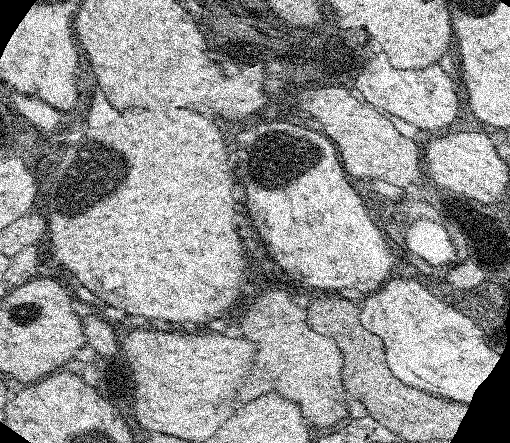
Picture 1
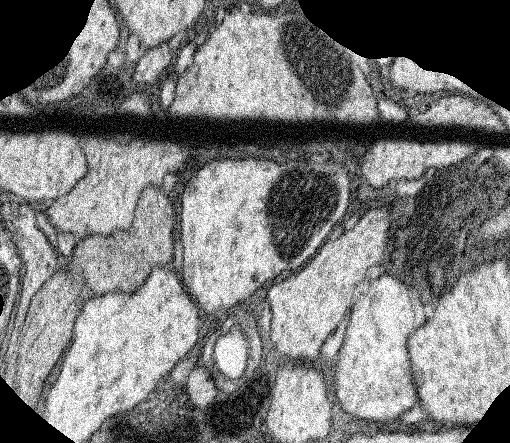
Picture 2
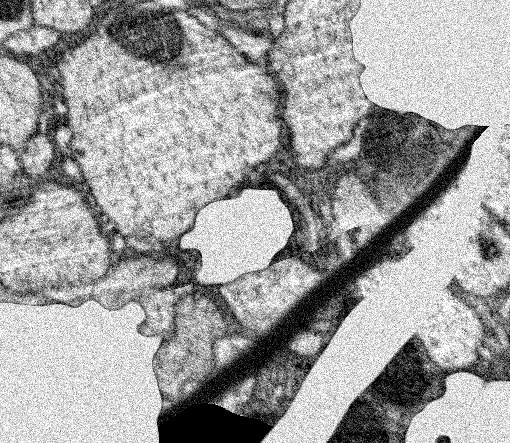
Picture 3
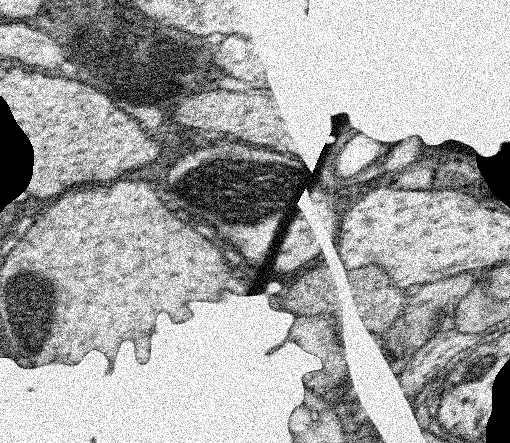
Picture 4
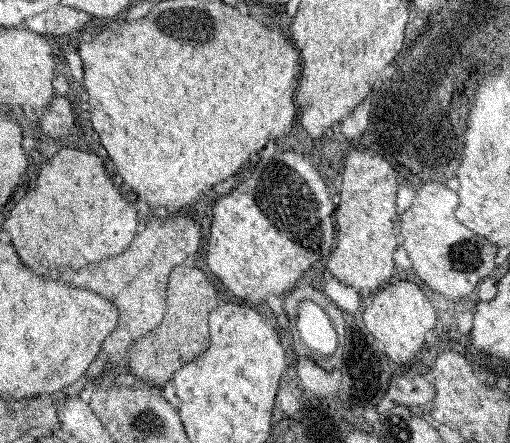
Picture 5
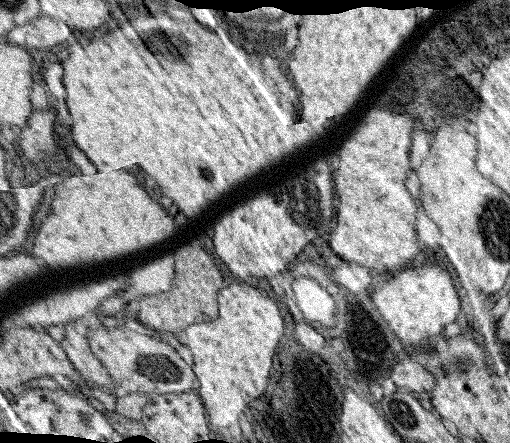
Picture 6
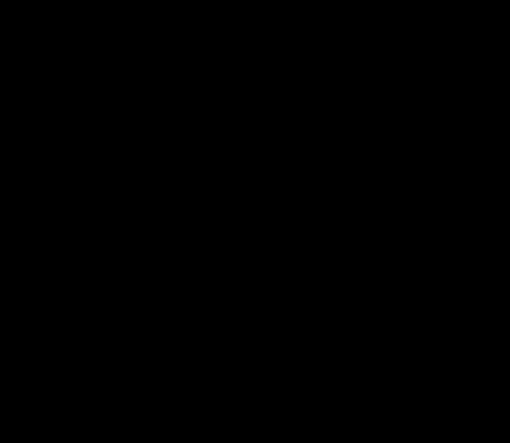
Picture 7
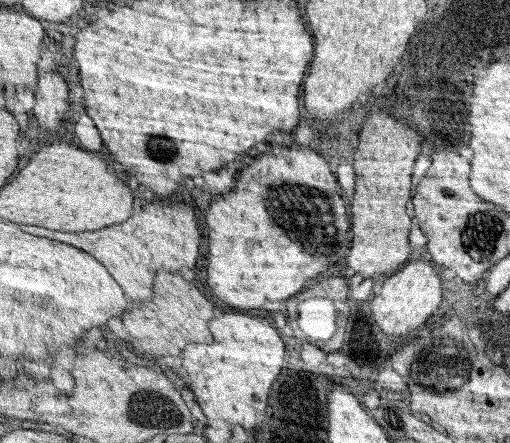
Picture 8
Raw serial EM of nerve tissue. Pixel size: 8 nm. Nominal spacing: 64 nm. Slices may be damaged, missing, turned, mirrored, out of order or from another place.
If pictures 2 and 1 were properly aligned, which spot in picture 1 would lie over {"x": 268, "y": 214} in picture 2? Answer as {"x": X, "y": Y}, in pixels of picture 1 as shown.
{"x": 284, "y": 183}

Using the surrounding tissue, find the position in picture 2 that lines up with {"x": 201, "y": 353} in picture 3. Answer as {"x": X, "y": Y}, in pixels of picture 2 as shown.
{"x": 141, "y": 264}

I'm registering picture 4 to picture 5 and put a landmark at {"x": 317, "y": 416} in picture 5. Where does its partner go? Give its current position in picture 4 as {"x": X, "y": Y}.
{"x": 432, "y": 150}

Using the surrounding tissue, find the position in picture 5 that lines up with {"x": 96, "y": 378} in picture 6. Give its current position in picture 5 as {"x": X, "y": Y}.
{"x": 86, "y": 434}

